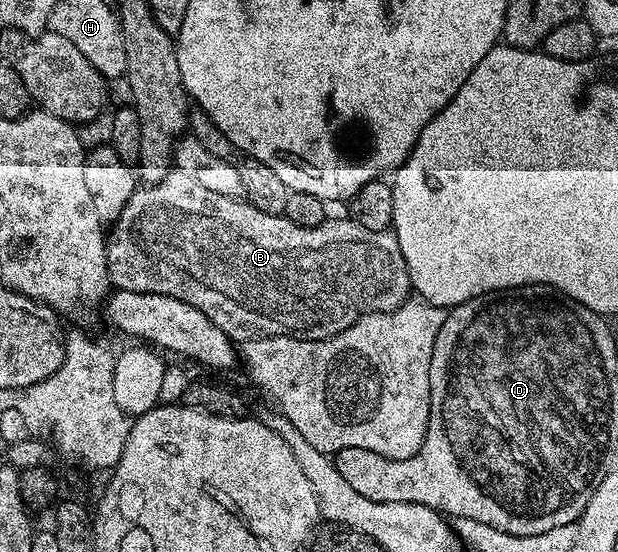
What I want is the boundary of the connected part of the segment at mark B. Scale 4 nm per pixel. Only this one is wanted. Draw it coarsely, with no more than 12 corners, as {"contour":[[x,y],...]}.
{"contour":[[168,171],[115,290],[235,343],[323,341],[412,293],[393,232],[300,227]]}

